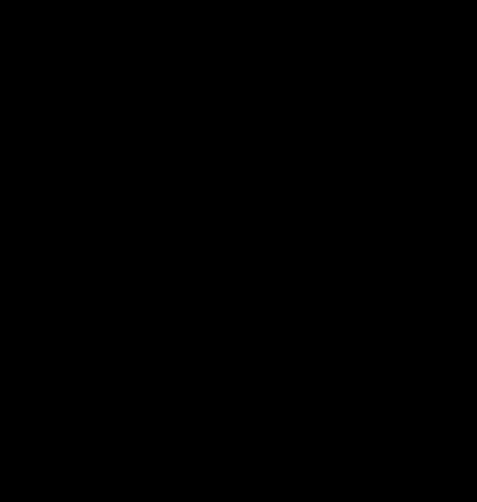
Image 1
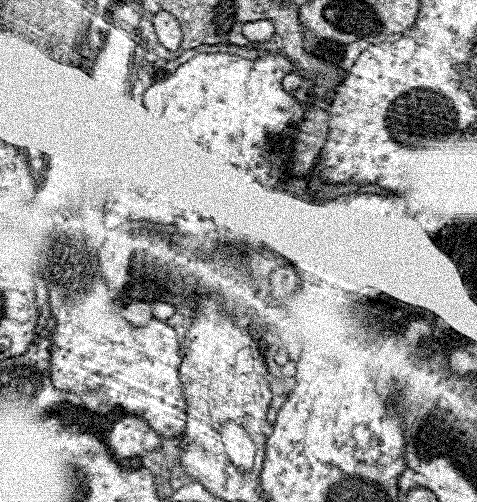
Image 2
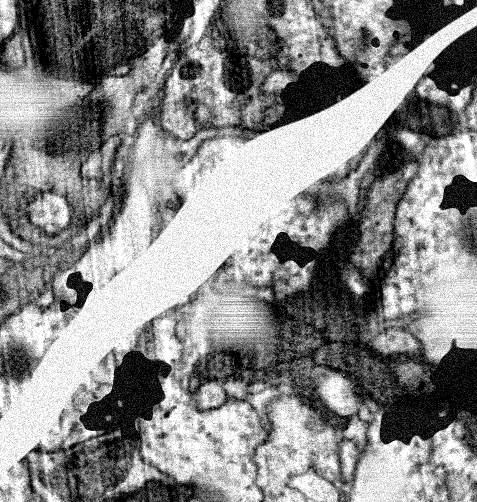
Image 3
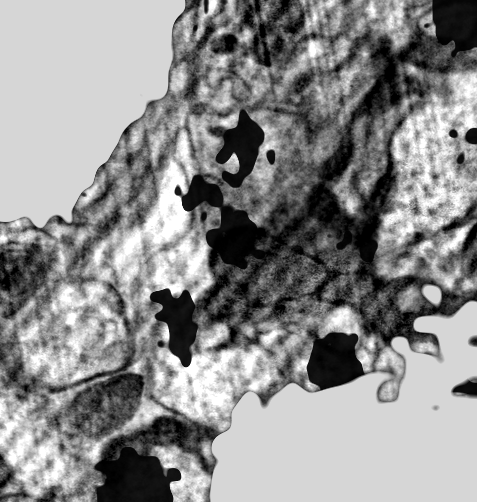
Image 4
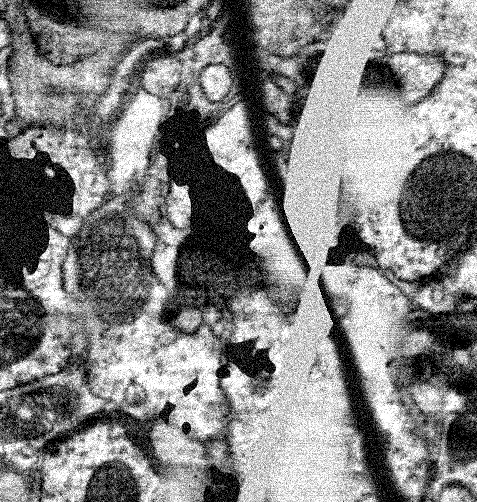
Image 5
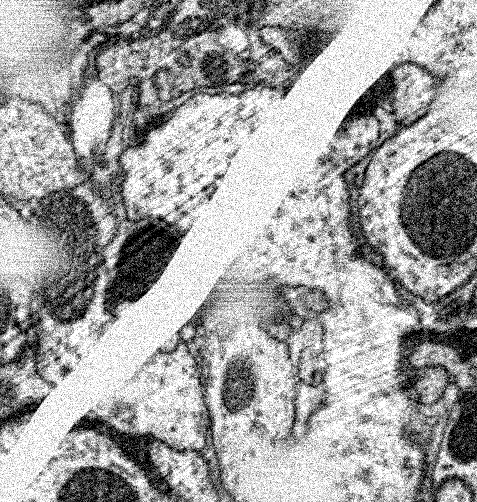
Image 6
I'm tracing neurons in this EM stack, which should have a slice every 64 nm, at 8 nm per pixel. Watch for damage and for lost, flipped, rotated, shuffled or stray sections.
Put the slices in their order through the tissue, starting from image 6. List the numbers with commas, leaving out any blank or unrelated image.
6, 5, 2, 3, 4

